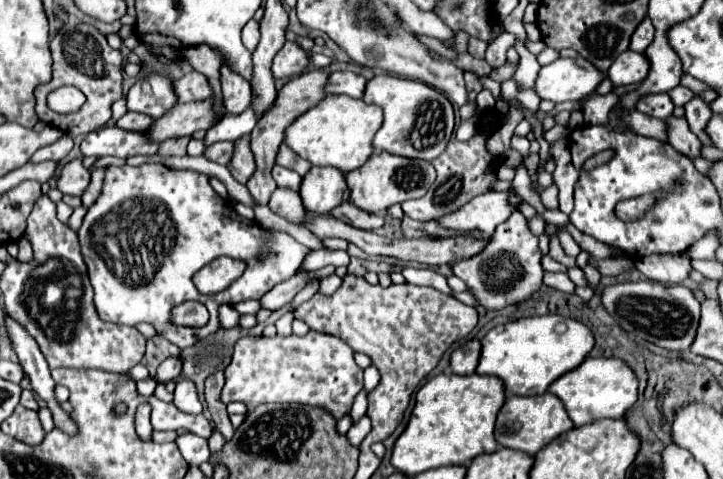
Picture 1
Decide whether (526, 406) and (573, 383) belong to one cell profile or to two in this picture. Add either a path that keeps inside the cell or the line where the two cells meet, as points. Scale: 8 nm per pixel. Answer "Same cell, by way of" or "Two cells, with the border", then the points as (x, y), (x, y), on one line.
Two cells, with the border (548, 392), (553, 393), (553, 395), (557, 394), (557, 397), (563, 401), (565, 409), (574, 423), (574, 427)

